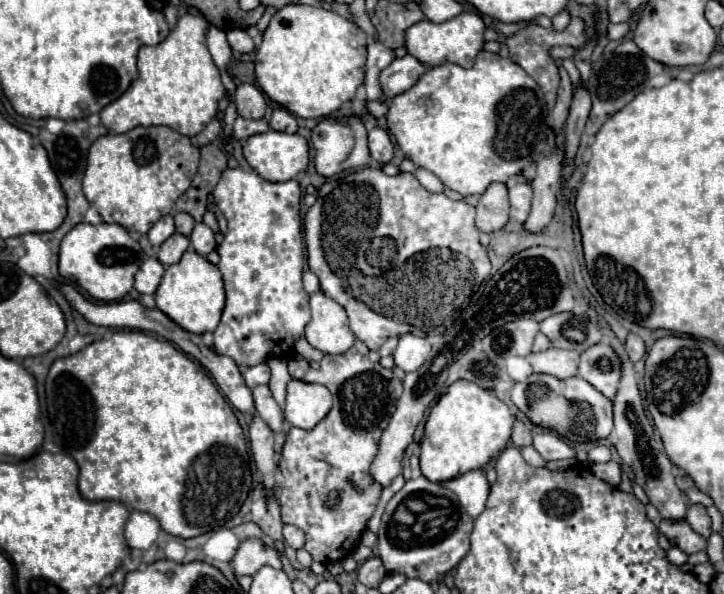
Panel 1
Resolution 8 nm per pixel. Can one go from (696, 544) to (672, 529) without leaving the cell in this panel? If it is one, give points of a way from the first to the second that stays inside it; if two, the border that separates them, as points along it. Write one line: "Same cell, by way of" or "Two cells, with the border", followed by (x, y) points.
Same cell, by way of (684, 534)

